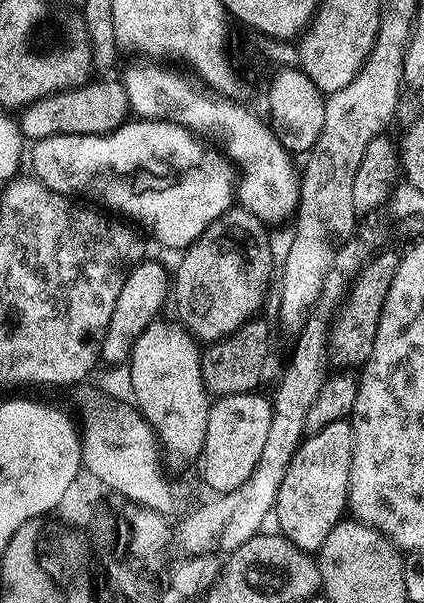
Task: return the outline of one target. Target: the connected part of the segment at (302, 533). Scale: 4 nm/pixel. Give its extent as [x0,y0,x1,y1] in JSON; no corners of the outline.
[272,420,354,551]

